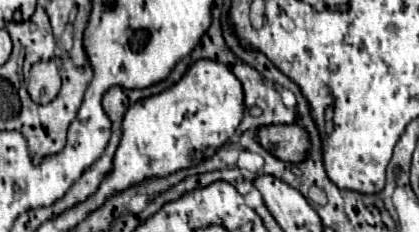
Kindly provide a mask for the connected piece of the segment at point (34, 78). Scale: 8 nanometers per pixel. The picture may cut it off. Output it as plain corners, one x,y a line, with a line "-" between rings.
47,60
31,68
27,90
33,102
49,104
59,94
59,88
61,88
61,76
55,60

